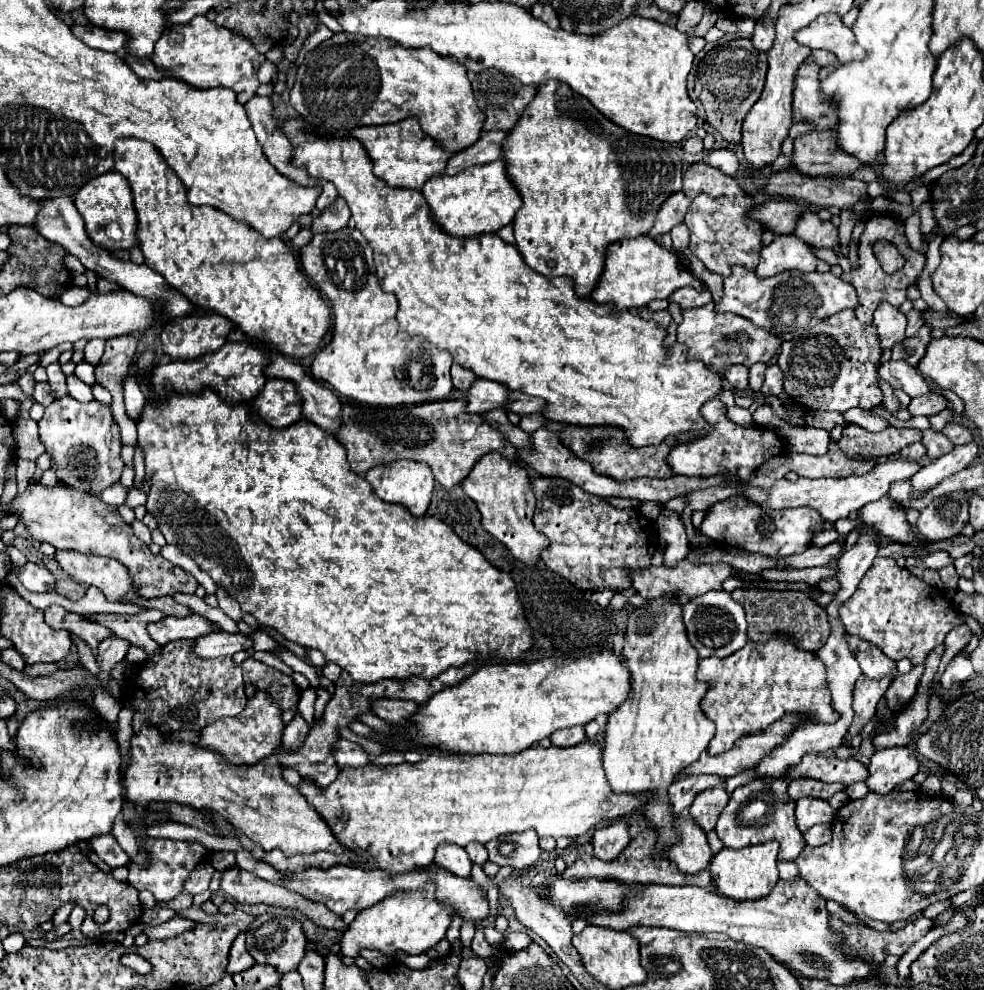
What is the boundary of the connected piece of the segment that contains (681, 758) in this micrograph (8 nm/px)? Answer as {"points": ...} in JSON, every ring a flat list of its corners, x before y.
{"points":[[676,594,648,600,646,606,630,610,622,662,630,672,632,690,608,716,604,770,614,792,642,794,656,788,644,806,644,814,658,830,660,840,656,850,660,850,660,854,668,850,668,844,678,840,666,790,686,766,700,758,714,736,714,722,708,720,700,708,708,684,696,678,698,660,696,648,688,642,682,622,682,604]]}

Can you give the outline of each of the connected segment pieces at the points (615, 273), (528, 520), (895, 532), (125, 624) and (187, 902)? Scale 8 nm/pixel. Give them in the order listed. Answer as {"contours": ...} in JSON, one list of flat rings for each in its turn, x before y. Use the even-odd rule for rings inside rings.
{"contours":[[[640,236,632,240,620,240,608,246,604,272,596,288,592,290,590,298,598,304,612,304,614,312,638,310,638,308,648,306,650,300,670,298,674,290,684,288,684,286,702,290,702,282,694,278,688,268,682,266,680,258,672,250,666,250,664,246,656,244,648,236]],[[492,452,480,462,476,462,472,474,468,474,468,478,464,478,464,484,460,486,466,496,476,502,478,512,482,514,484,530,488,530,496,540,500,540,514,558,526,564,536,564,540,554,548,548,548,538,544,538,544,534,540,534,532,524,536,498,526,468,520,462,512,462,502,454]],[[880,498,878,502,872,502,860,510,860,516,864,518,864,524,868,528,878,530,884,538,898,540,902,544,908,544,912,548,920,548,922,544,916,542,916,536,910,530,910,524,906,520,906,512,900,510,900,506,892,506,888,498]],[[140,610,138,614,88,614,90,620,108,626,116,636,142,646,150,660,160,658,160,646,150,638,146,624,158,622,164,614,160,610]],[[180,893,176,896,175,899,168,902,157,902,156,906,160,906,161,908,170,908,175,912,179,913,182,910,185,910,192,906,193,904,193,896]]]}

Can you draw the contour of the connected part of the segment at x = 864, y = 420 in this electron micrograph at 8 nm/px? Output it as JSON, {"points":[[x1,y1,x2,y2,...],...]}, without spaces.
{"points":[[852,408,852,410,844,412,844,418,852,424,858,424,858,426,866,428,868,432,880,432,880,430,890,426,890,422,884,420,882,416,874,416,872,412,864,412,864,410,858,410,858,408]]}

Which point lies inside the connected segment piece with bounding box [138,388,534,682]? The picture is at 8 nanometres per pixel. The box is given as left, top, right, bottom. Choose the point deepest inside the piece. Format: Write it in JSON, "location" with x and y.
{"location":[276,517]}

